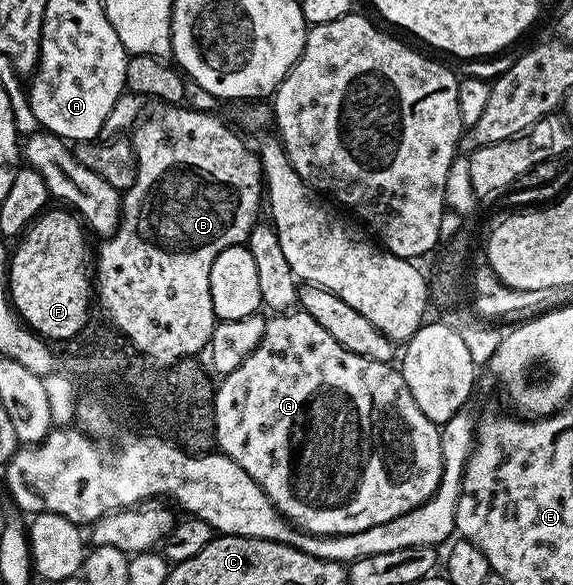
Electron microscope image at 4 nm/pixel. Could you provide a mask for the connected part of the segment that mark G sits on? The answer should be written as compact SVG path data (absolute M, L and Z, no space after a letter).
M289 310L267 317L262 342L240 363L233 372L227 373L224 380L215 385L216 389L216 443L215 447L223 452L250 478L262 486L262 490L270 498L272 505L278 509L285 520L297 529L314 536L342 536L358 534L362 530L370 530L382 522L390 522L390 518L398 518L398 514L406 514L419 504L425 504L440 484L442 474L442 450L440 449L440 428L418 410L418 402L410 394L399 367L391 363L383 364L370 358L362 358L362 354L354 354L343 348L310 314L303 310Z

